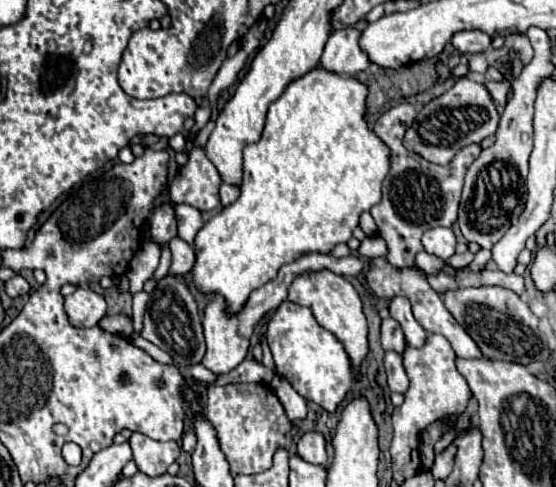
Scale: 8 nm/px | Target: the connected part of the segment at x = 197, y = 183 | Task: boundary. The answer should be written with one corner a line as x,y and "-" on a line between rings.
196,135
190,137
194,147
190,149
188,163
176,173
170,183
170,201
192,205
198,211
212,211
220,205
218,187
222,179
216,167
208,161
204,149
194,143

